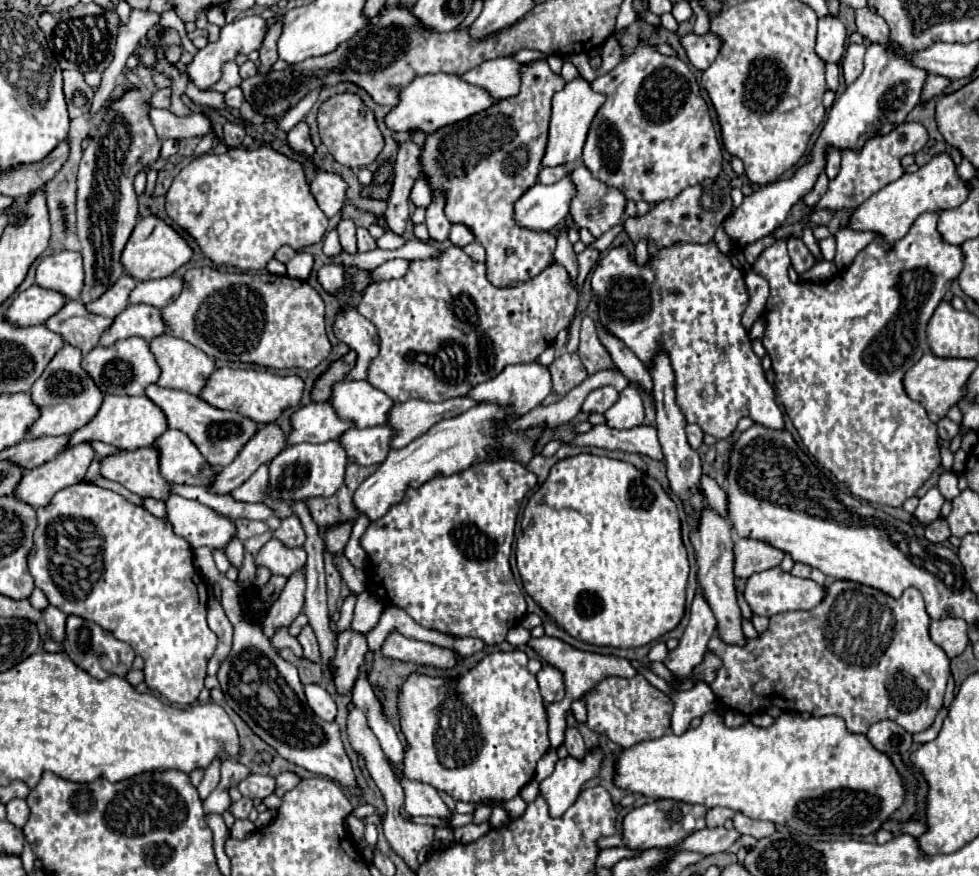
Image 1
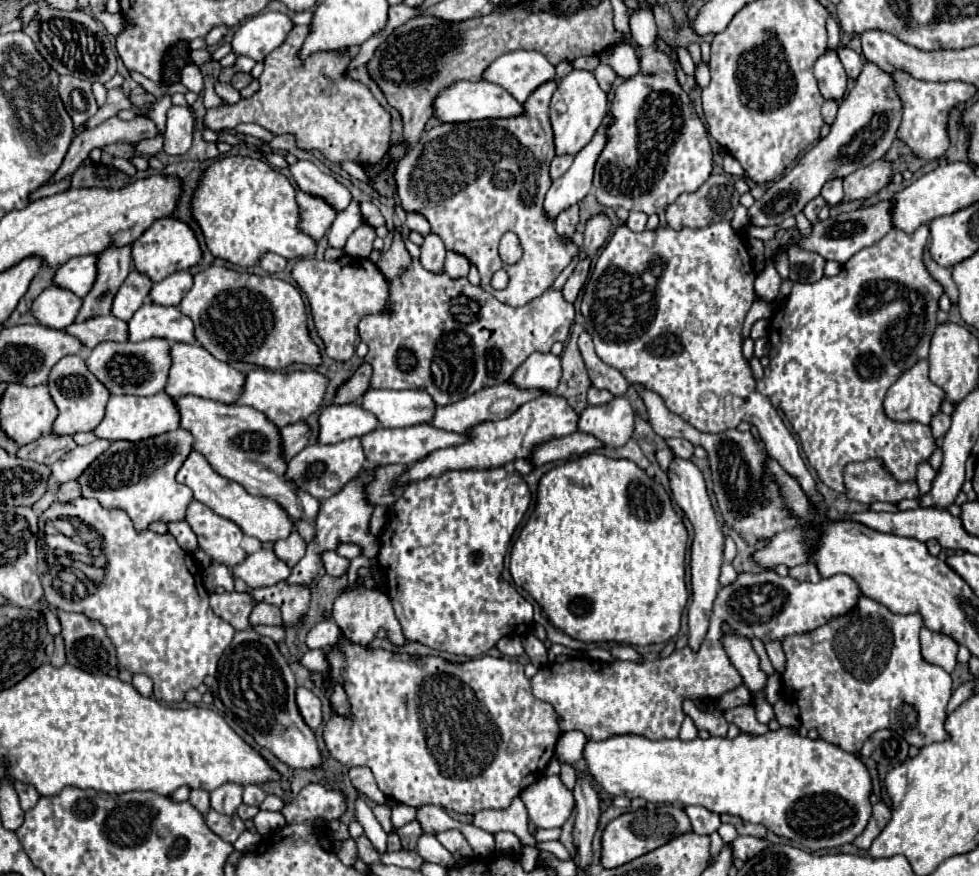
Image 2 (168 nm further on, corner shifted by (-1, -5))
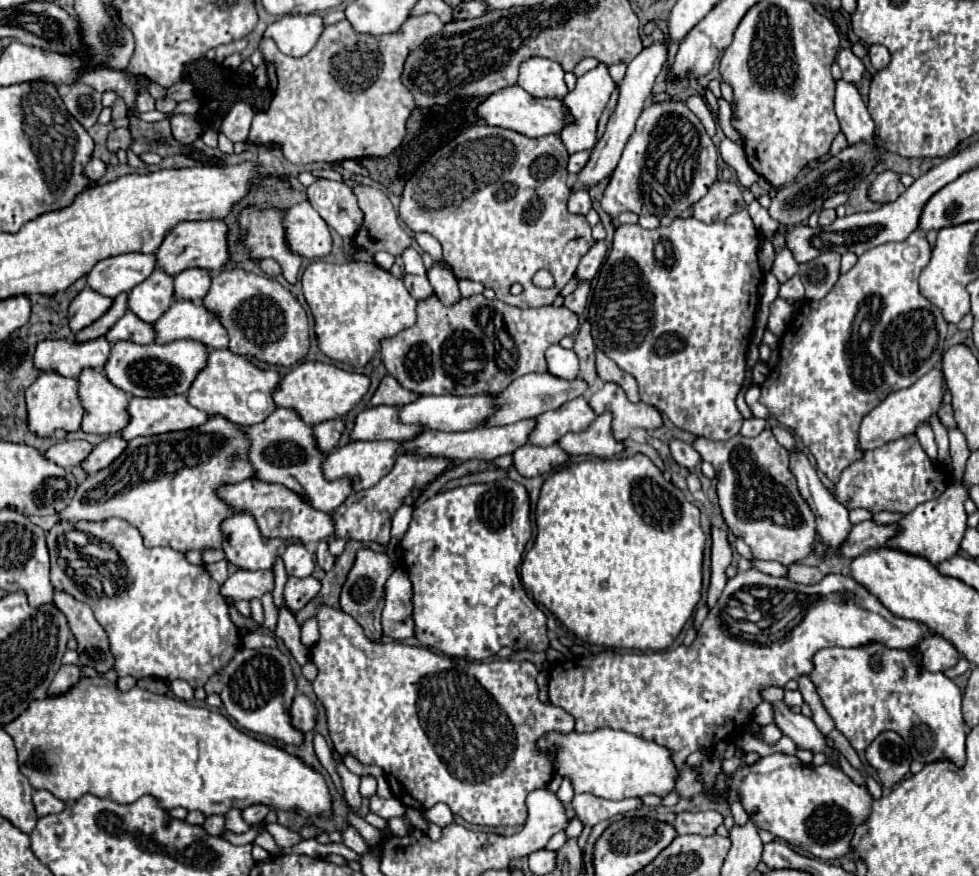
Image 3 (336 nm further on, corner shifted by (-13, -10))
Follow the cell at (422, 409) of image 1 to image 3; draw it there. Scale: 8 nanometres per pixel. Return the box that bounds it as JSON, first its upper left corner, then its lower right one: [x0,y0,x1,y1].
[485,372,589,426]

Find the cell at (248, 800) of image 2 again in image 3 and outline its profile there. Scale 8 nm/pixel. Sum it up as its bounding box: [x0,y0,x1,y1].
[243,804,269,826]

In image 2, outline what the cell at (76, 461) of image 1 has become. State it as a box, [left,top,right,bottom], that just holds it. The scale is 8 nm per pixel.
[51,439,109,485]

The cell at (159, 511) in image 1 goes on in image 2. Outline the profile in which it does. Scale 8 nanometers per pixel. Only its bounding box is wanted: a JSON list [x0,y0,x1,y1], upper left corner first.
[167,521,197,553]

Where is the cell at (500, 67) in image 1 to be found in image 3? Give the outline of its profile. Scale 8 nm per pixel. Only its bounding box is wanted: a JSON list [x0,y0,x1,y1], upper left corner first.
[517,58,567,98]

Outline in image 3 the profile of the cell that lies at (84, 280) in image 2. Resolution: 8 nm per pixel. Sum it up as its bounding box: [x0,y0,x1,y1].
[87,254,155,298]

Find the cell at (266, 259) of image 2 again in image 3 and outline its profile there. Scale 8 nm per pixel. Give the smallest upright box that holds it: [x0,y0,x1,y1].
[259,258,281,276]

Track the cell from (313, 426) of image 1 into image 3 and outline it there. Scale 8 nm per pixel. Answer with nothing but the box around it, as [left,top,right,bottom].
[351,406,425,440]

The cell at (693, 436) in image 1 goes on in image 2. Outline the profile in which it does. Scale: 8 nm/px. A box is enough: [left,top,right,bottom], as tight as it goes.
[667,439,693,459]

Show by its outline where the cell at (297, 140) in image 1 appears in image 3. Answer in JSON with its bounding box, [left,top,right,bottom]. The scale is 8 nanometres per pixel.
[307,180,363,238]

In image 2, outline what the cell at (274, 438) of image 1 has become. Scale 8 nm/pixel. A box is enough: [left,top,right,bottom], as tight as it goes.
[279,421,309,461]

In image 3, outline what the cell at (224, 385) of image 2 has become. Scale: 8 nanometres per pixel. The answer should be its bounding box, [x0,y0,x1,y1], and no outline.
[187,350,281,426]

